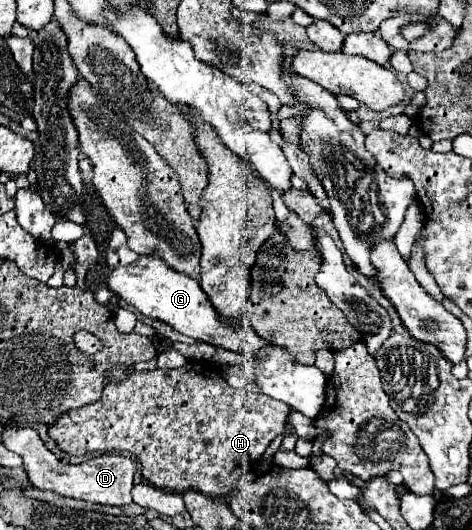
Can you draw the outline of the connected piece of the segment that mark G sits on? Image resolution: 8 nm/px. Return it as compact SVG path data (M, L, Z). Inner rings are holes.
M140 255L138 261L126 267L112 269L108 275L108 287L116 295L120 295L132 309L138 309L144 317L168 323L174 331L188 335L196 341L204 341L214 347L238 353L256 353L258 349L262 349L262 345L266 345L266 341L262 341L250 325L238 325L238 329L222 325L222 321L218 321L218 313L214 313L210 299L202 293L196 279L170 269L158 257Z

